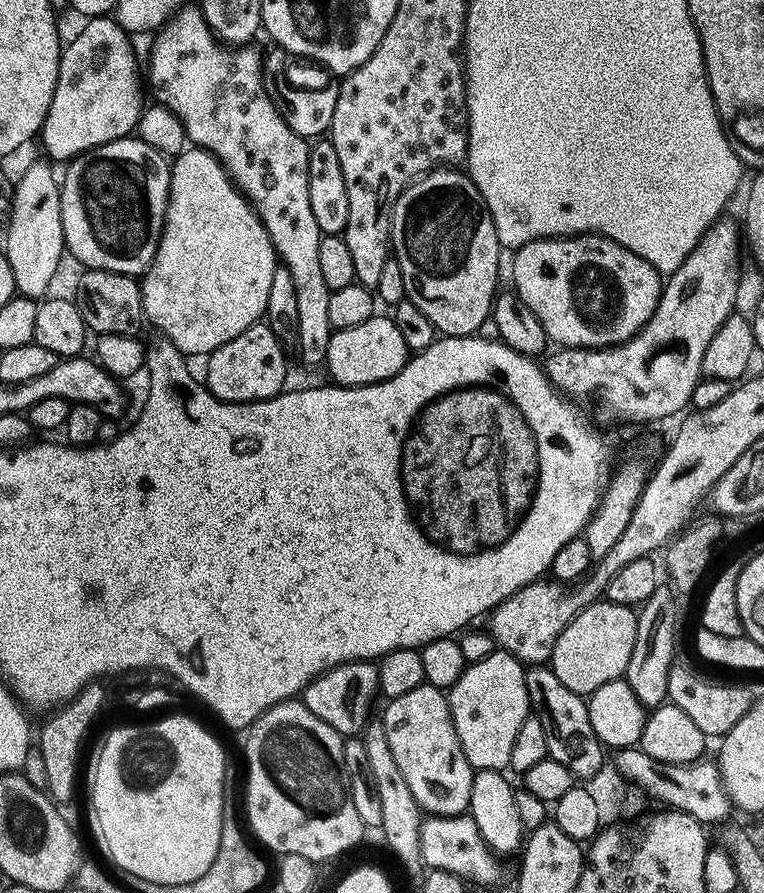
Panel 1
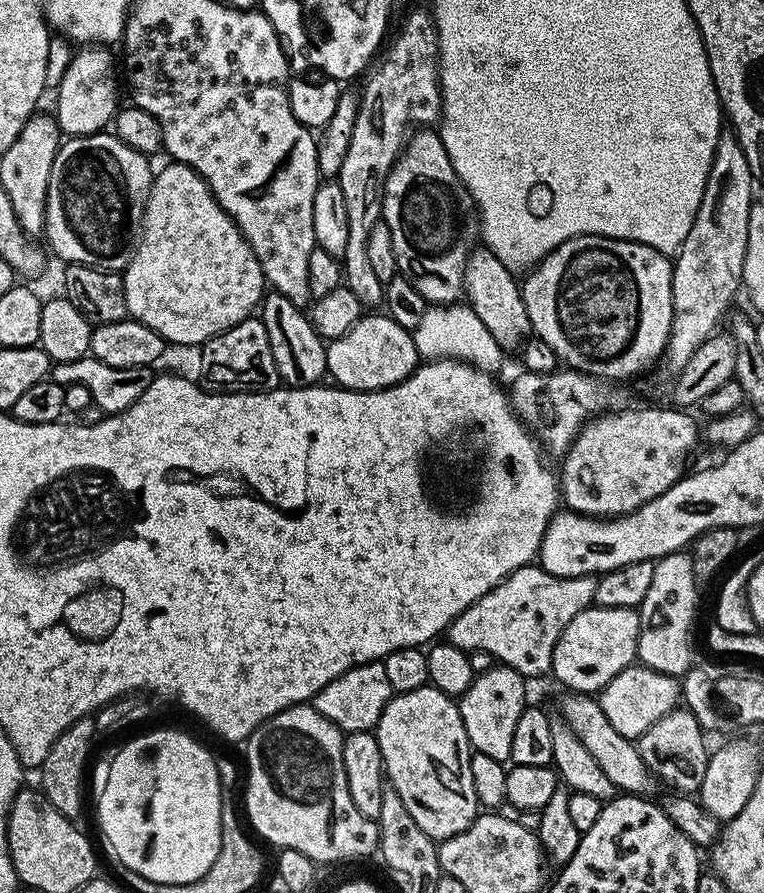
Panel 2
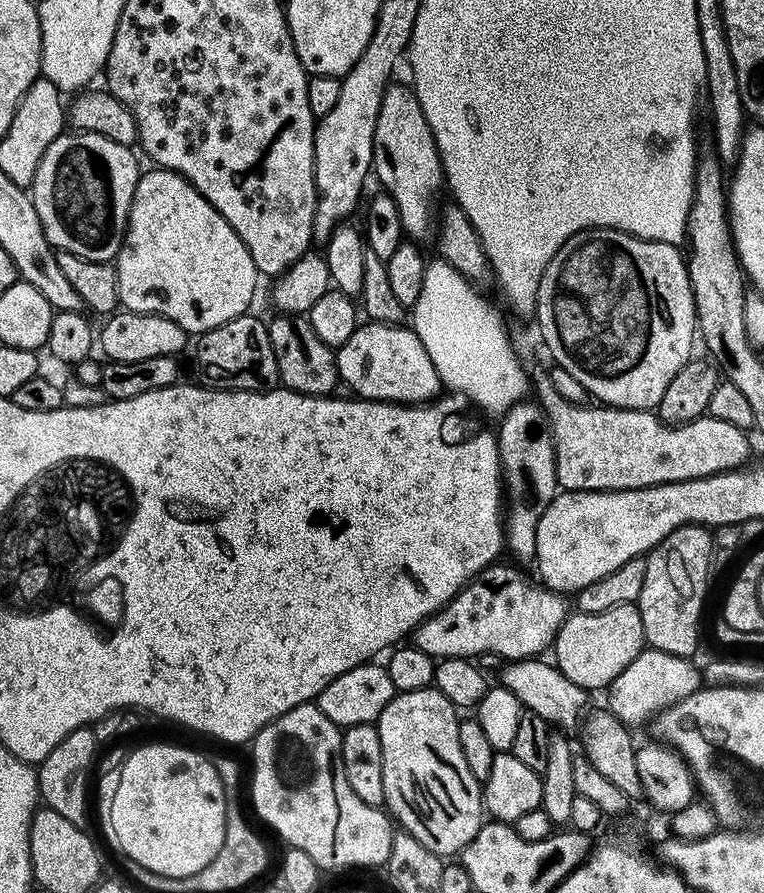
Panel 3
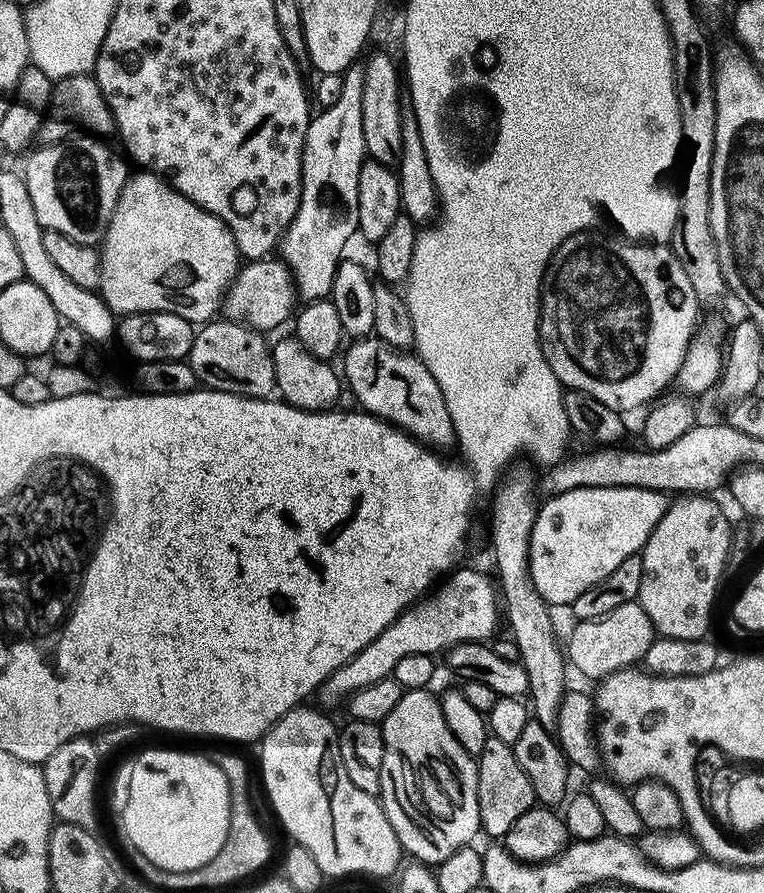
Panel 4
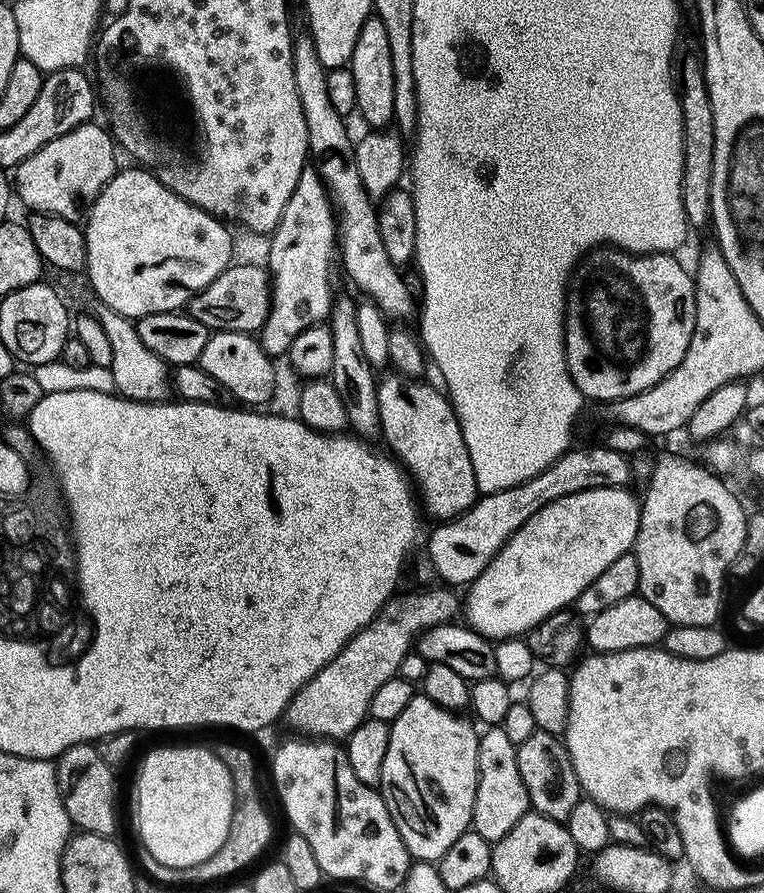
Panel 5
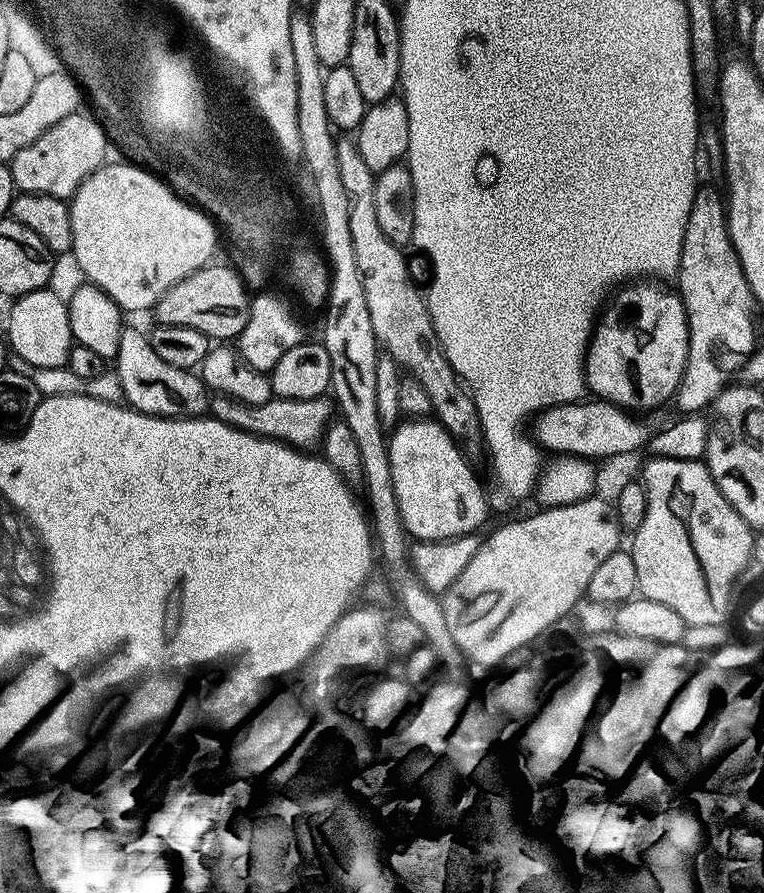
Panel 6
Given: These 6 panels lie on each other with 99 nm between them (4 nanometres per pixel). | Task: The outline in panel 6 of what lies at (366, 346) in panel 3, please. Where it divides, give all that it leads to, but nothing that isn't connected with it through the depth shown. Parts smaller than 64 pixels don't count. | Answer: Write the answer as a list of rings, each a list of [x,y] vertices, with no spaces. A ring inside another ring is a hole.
[[[408,418],[396,424],[387,437],[390,474],[393,490],[397,496],[398,510],[404,531],[417,541],[449,540],[459,536],[479,533],[484,519],[488,516],[488,500],[484,488],[471,468],[469,457],[465,455],[456,439],[434,418]]]

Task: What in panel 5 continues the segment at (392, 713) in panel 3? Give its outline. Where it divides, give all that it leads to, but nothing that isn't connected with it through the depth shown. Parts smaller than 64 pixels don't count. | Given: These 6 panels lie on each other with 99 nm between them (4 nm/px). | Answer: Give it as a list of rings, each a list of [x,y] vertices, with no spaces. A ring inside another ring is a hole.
[[[416,694],[391,723],[390,746],[386,746],[378,791],[413,861],[439,862],[458,834],[469,831],[480,737],[477,729],[472,729],[473,721],[462,717]]]

